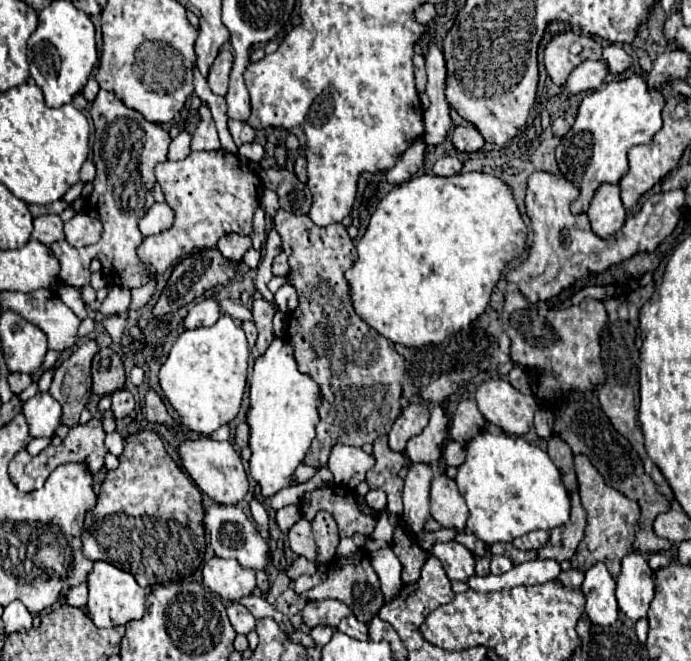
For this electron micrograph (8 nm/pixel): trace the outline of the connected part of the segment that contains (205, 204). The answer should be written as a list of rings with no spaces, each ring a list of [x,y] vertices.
[[[213,150],[213,152],[191,152],[185,160],[167,160],[155,166],[155,176],[159,186],[163,188],[165,202],[175,214],[173,226],[169,230],[163,230],[155,236],[145,236],[143,242],[137,248],[137,256],[143,260],[147,274],[151,280],[157,280],[163,276],[165,270],[173,268],[183,256],[195,252],[195,250],[207,250],[215,248],[219,238],[227,234],[241,234],[241,236],[253,236],[253,214],[259,208],[261,194],[263,194],[263,182],[255,168],[251,168],[247,162],[241,162],[237,154],[225,152],[225,150]]]

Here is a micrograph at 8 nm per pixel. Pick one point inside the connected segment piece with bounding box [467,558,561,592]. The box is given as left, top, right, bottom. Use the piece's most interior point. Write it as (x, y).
(537, 571)

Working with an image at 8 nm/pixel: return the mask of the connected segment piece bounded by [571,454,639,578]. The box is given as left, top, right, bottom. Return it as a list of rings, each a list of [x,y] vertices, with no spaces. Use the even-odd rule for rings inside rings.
[[[583,454],[575,456],[575,472],[577,472],[577,480],[579,480],[581,502],[583,502],[583,508],[587,512],[587,528],[585,528],[585,536],[583,536],[575,556],[571,558],[571,566],[585,572],[593,564],[603,562],[609,568],[611,576],[617,578],[621,558],[625,554],[633,552],[635,524],[639,520],[639,504],[635,500],[629,500],[627,496],[623,496],[619,490],[607,486],[607,482],[599,474],[599,470]]]

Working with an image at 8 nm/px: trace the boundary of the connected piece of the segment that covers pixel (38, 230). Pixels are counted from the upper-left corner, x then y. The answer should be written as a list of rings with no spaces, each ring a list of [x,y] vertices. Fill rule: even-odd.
[[[57,214],[39,216],[39,218],[33,220],[33,224],[35,224],[35,228],[33,228],[31,238],[39,240],[45,246],[65,238],[65,234],[63,234],[63,222],[61,222],[61,218]]]

